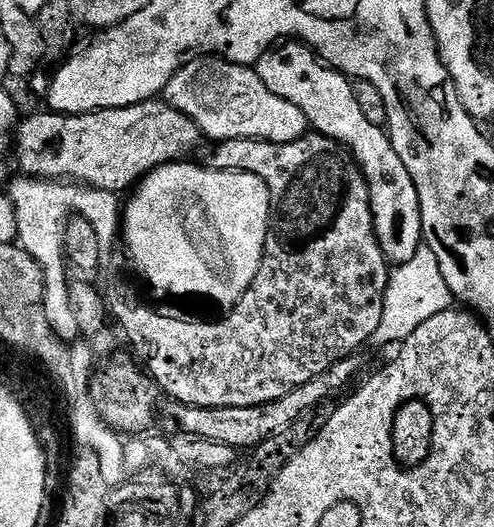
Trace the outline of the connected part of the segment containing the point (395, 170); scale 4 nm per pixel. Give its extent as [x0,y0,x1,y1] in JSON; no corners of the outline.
[256,41,424,265]

